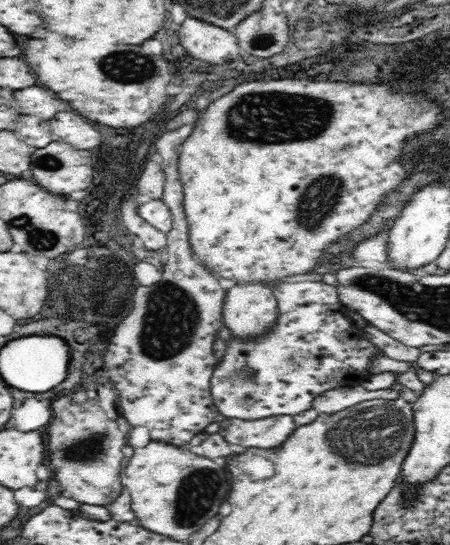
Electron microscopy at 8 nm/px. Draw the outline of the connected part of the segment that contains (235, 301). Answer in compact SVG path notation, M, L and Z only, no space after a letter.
M240 283L225 290L222 321L239 337L260 335L278 315L277 300L267 283Z

